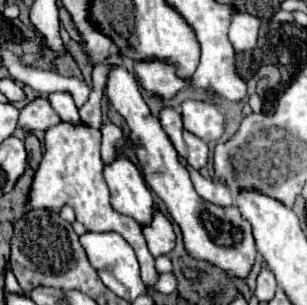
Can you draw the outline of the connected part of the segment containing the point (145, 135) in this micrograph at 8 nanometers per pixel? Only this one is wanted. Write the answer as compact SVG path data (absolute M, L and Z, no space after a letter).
M115 67L109 73L107 97L111 105L123 115L131 137L139 143L137 161L145 173L145 181L159 195L159 199L167 205L169 217L179 225L183 233L185 249L189 251L189 255L201 261L209 261L211 265L223 269L231 277L247 277L257 257L257 249L255 249L251 227L241 217L239 209L237 207L217 207L197 195L187 169L177 161L177 151L173 143L161 129L159 119L151 115L147 103L143 101L139 93L139 85L135 77L127 69Z

